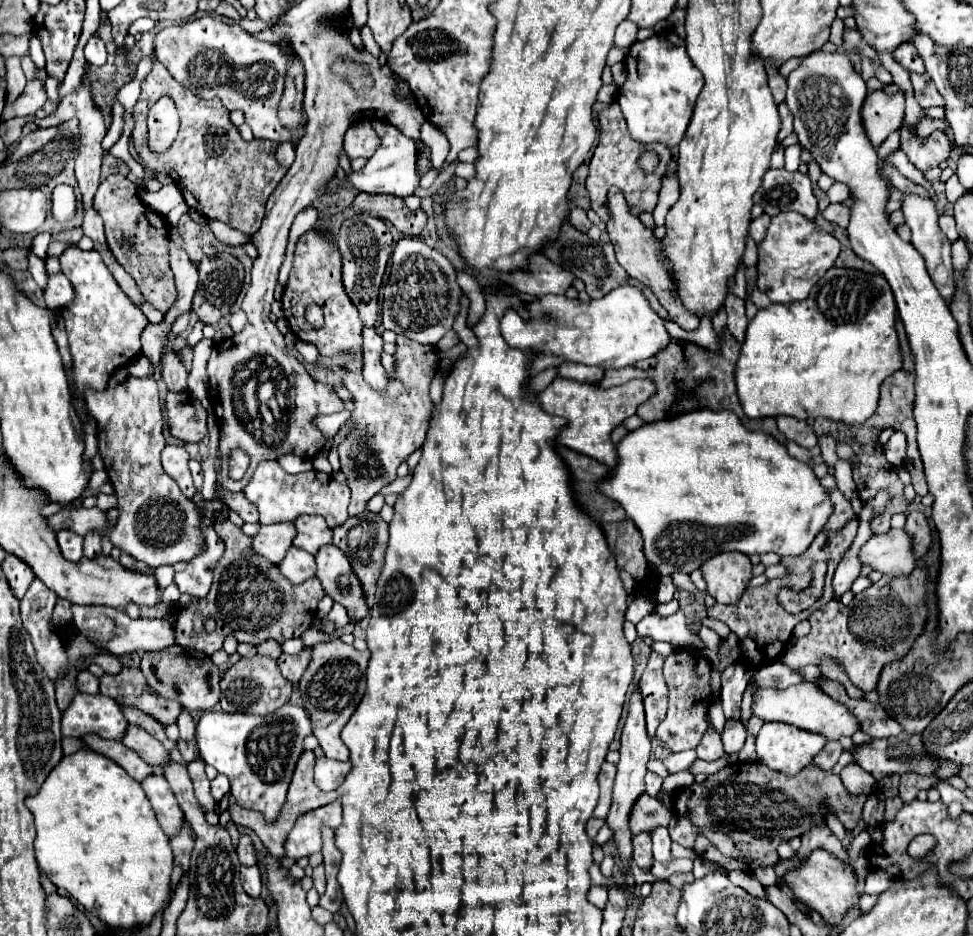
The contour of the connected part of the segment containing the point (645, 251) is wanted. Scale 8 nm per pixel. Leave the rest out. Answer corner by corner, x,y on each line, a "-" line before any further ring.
609,188
607,192
607,206
609,206
609,222
607,222
607,234
609,234
609,240
611,244
615,246
615,256
617,256
617,262
625,268
625,272
639,280
641,284
649,286
653,290
653,294
659,298
659,302
667,308
667,312
671,314
671,320
677,322
683,330
691,332
699,326
699,318
693,316
683,304
681,304
681,298
677,296
677,290
675,290
675,284
673,284
673,278
669,276
669,270
665,268
665,258
661,258
661,250
659,250
659,244
661,240
653,238
653,232
651,228
647,228
637,216
631,214
629,206
627,206
627,200
623,196
623,192
619,188

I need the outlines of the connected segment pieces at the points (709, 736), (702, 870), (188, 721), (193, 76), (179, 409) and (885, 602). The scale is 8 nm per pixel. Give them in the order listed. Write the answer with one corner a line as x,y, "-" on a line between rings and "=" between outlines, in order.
709,728
709,732
705,732
701,744
699,744
695,750
697,750
699,758
701,758
701,760
707,760
707,762
719,760
719,758
725,754
725,752
723,752
721,738
719,738
719,734
717,734
713,728
=
695,858
695,868
693,868
693,876
695,878
705,878
707,874
711,872
723,872
723,874
729,874
723,866
719,866
717,862
709,862
709,860
703,860
703,858
=
183,710
177,718
177,726
179,726
179,732
181,732
181,738
183,740
191,740
193,734
195,734
195,722
191,718
191,714
187,710
=
205,16
187,24
167,26
157,32
155,56
159,62
163,62
169,74
193,94
201,96
203,100
219,98
229,112
241,110
257,140
297,144
305,136
305,112
301,112
301,124
293,130
285,128
277,116
289,62
289,52
285,52
281,46
253,40
237,24
223,24
219,18
=
167,392
171,434
183,442
199,442
207,434
207,412
191,392
=
917,568
913,576
907,578
885,576
883,580
875,582
871,588
857,594
849,606
839,604
839,600
829,602
825,612
827,624
817,624
817,610
815,610
809,616
811,622
809,636
799,638
793,646
789,646
783,652
781,662
793,670
799,670
809,664
819,666
823,656
835,658
857,688
865,692
875,690
881,670
887,664
907,656
907,652
921,636
927,624
927,604
925,604
927,578
929,578
927,572
921,568

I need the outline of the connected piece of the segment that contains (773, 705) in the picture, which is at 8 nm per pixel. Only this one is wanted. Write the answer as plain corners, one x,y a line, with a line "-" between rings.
801,682
785,690
775,690
775,688
757,690
753,696
753,714
763,718
765,722
785,722
813,734
823,734
827,740
853,736
853,732
861,728
859,720
843,704
829,698
817,684
811,684
811,682

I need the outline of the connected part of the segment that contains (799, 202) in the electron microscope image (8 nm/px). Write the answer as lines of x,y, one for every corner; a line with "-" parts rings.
767,170
763,184
755,194
755,204
761,204
769,216
795,210
805,218
815,220
819,212
809,176
787,170

